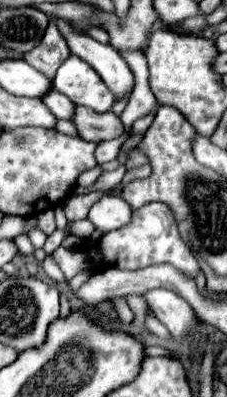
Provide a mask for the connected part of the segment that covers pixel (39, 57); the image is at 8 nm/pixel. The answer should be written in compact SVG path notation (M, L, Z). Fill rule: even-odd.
M51 17L49 27L47 27L41 43L39 43L33 51L25 53L23 59L25 59L31 67L35 67L37 71L45 73L45 75L53 81L55 71L59 69L59 65L61 65L69 55L71 55L71 51L69 51L69 47L65 45L63 37L59 35L59 29L57 29L57 25L55 25L55 17Z

